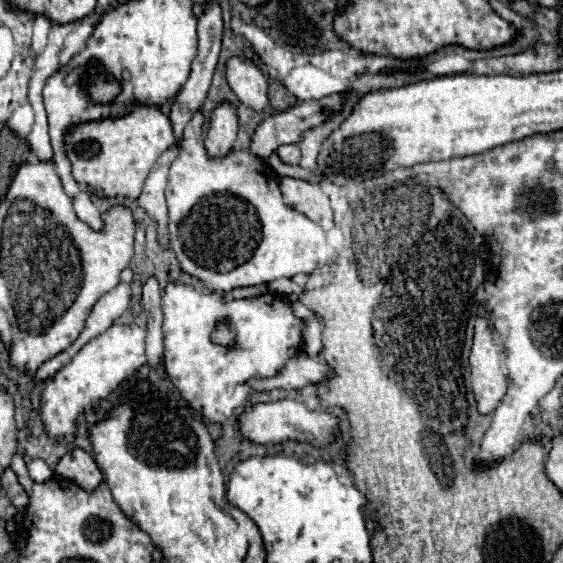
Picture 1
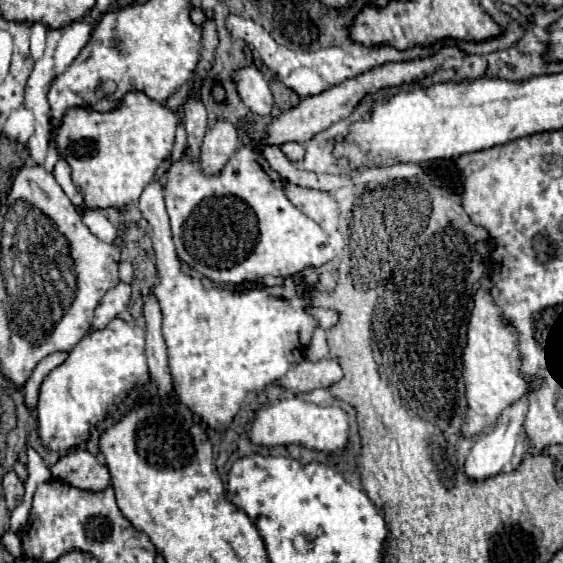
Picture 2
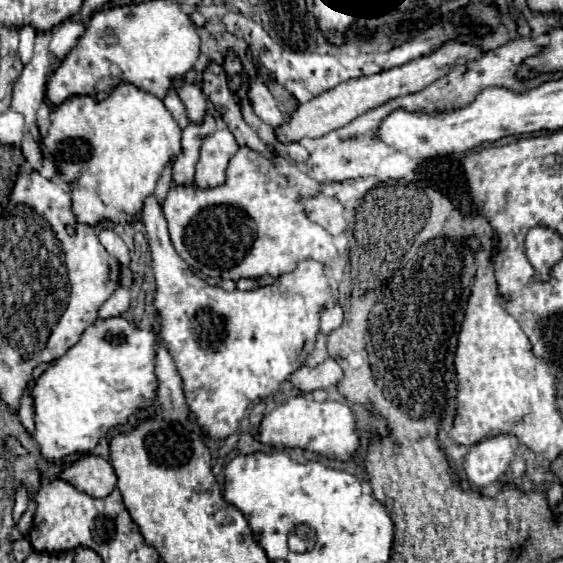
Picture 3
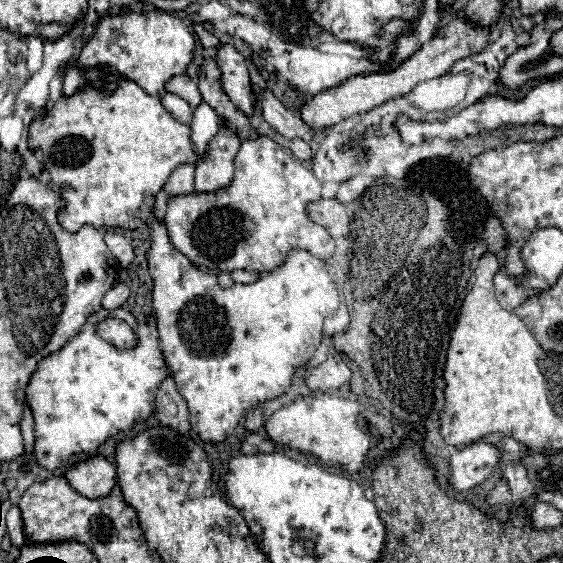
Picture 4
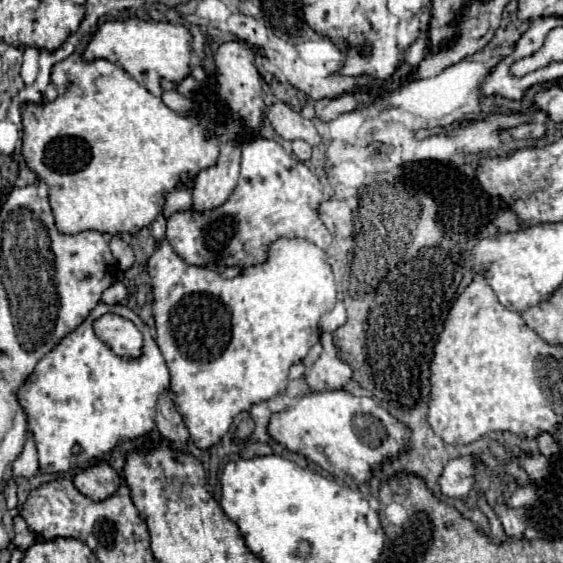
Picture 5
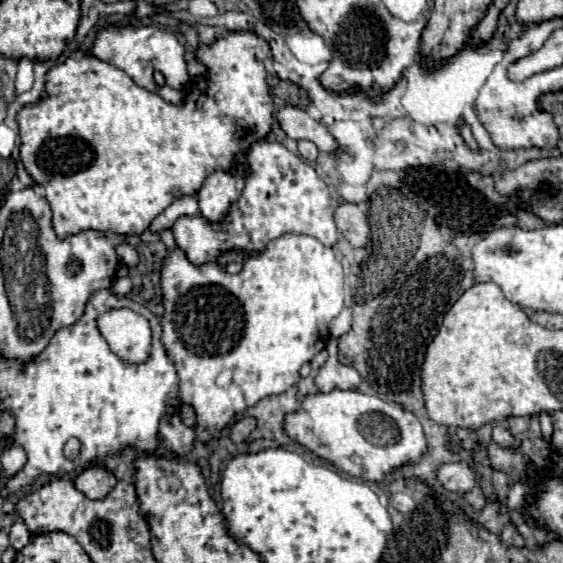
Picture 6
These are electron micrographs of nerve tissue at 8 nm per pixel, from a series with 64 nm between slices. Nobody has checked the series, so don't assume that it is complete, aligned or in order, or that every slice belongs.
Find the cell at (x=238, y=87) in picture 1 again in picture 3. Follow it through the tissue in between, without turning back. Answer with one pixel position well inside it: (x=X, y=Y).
(x=262, y=100)

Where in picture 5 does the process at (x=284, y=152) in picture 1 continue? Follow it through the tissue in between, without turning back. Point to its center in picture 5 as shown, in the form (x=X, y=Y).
(x=302, y=149)

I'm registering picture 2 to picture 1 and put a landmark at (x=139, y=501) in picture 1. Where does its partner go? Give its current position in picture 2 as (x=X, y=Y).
(x=139, y=501)

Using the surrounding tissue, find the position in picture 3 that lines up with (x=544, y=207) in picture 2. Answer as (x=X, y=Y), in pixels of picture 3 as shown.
(x=542, y=204)

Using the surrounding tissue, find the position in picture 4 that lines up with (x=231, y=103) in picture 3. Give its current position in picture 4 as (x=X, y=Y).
(x=231, y=104)

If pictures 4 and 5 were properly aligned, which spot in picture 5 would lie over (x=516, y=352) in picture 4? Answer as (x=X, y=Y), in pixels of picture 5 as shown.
(x=514, y=352)

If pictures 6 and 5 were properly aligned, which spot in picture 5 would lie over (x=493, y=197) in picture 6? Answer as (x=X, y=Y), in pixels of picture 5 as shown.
(x=484, y=192)

